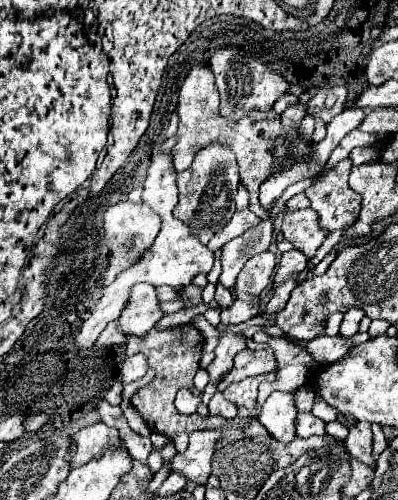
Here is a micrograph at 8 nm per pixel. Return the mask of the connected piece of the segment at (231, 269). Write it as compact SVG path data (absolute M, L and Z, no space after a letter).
M262 219L260 225L248 229L246 233L228 241L222 247L222 259L220 259L222 261L222 275L220 275L218 283L222 283L224 287L230 287L234 297L236 297L234 283L236 283L238 273L242 271L242 267L246 265L248 259L252 259L258 253L264 253L270 247L272 237L274 237L272 219Z

